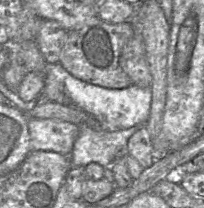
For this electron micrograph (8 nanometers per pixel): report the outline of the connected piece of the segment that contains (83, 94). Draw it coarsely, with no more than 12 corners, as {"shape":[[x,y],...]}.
{"shape":[[60,63],[46,74],[63,83],[71,105],[101,129],[142,126],[150,87],[103,88],[75,78]]}

